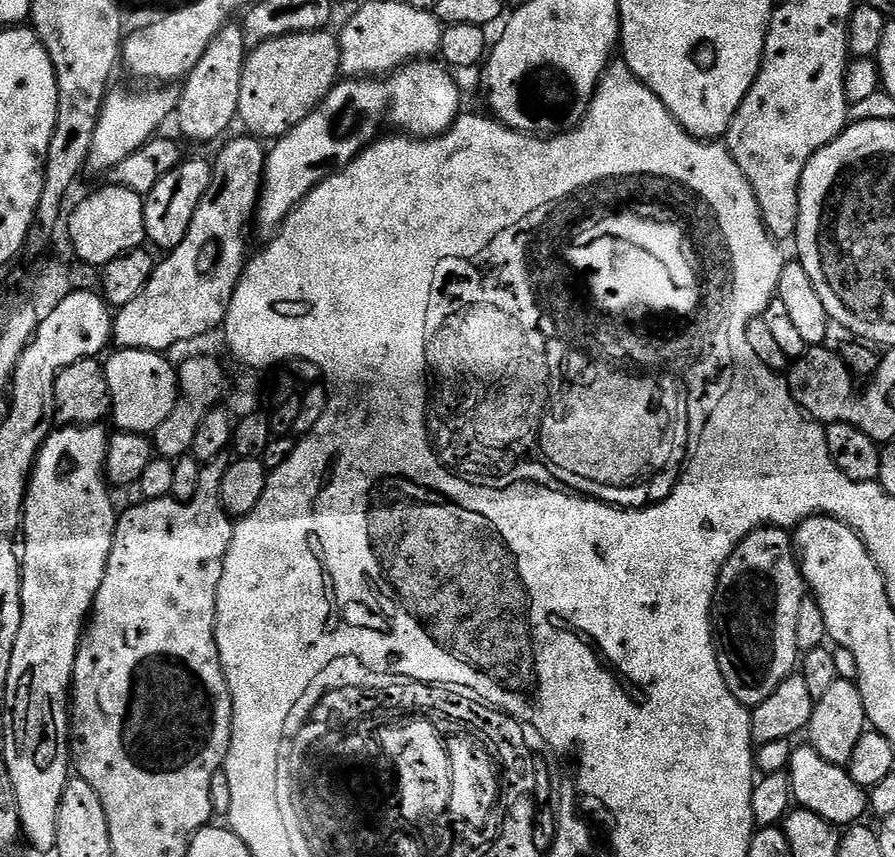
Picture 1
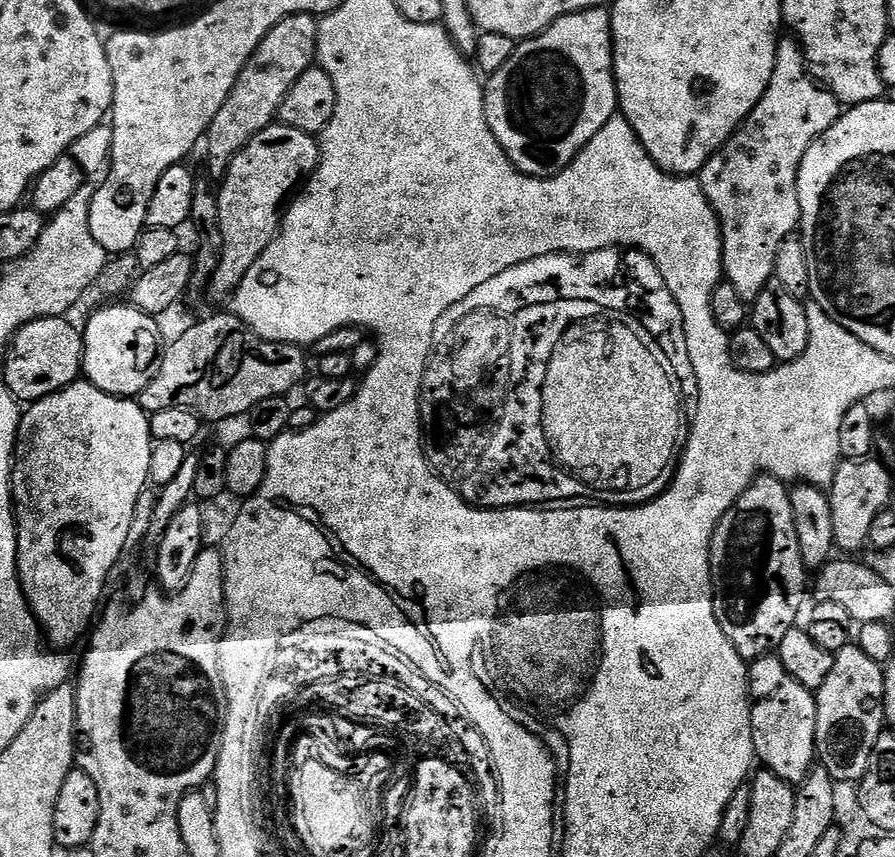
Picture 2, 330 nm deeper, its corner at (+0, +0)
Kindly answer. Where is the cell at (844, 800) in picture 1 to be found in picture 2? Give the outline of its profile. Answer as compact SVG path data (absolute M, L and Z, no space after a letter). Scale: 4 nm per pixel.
M776 654L751 661L748 683L752 698L752 737L757 761L767 771L778 774L778 778L787 784L803 784L818 760L814 693L790 678L786 666L782 666L779 655Z

